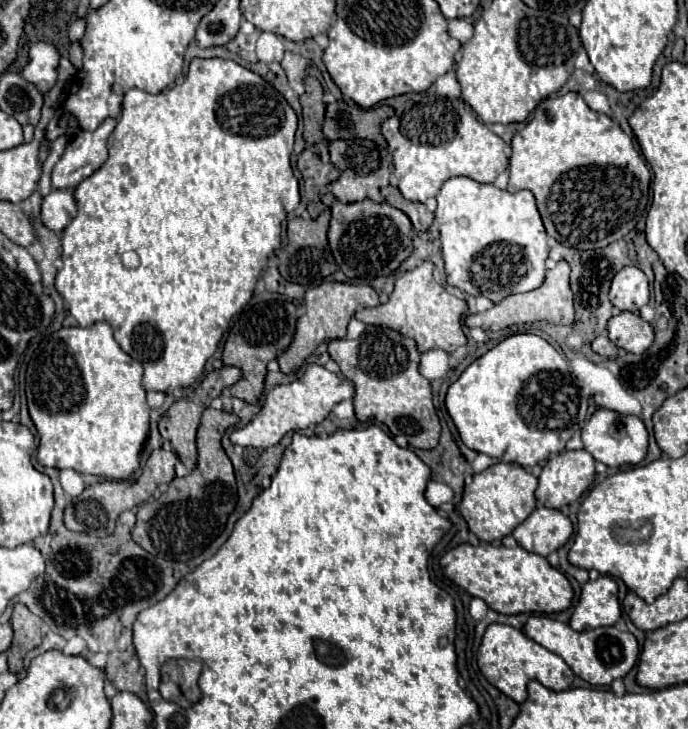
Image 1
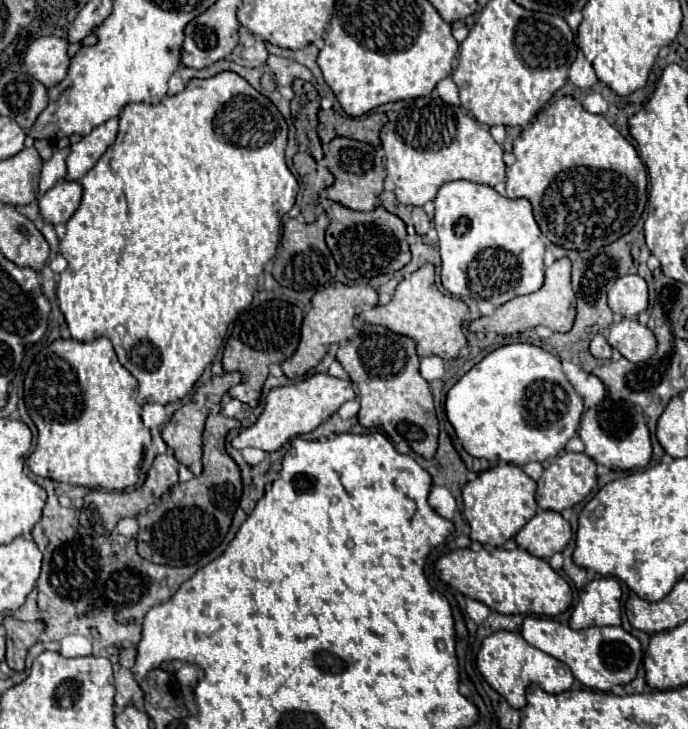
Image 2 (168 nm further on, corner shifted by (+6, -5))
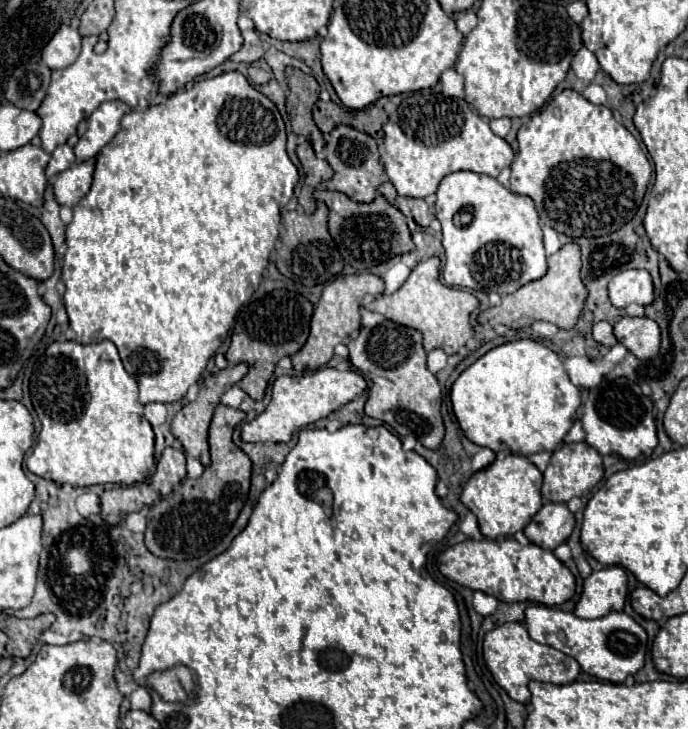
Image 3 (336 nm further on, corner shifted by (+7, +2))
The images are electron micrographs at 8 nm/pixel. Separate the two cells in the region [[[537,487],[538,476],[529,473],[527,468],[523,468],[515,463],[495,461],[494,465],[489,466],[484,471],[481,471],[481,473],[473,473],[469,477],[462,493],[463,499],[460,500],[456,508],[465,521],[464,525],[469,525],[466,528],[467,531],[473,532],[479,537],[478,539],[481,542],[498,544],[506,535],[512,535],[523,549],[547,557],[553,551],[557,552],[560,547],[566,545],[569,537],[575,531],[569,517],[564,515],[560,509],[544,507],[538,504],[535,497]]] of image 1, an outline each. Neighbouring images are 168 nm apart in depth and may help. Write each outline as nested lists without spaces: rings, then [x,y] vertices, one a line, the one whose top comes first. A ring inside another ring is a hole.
[[[494,462],[481,473],[472,474],[464,487],[462,498],[456,507],[464,519],[467,531],[473,532],[481,542],[498,544],[506,535],[512,535],[515,528],[523,523],[539,504],[535,491],[538,476],[515,463]]]
[[[539,505],[515,528],[512,536],[523,549],[547,557],[566,545],[574,532],[573,523],[560,509]]]

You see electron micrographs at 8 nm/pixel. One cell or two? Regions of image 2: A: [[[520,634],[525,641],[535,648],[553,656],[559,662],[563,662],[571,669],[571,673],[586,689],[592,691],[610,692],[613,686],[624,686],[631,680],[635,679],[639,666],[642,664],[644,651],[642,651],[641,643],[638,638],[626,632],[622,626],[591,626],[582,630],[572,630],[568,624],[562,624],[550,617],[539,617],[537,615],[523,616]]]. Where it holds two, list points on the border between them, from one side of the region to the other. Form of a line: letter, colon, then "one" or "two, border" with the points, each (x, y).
A: one

